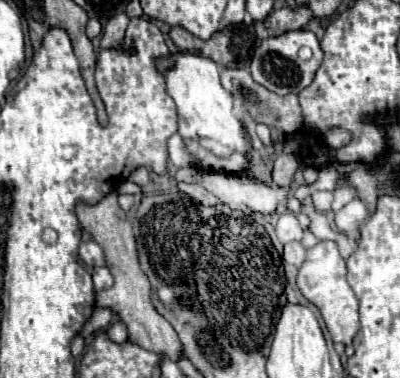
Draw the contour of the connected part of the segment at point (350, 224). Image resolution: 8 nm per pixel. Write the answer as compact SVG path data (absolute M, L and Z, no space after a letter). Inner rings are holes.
M355 198L351 200L347 206L343 206L337 214L335 214L335 226L339 232L345 232L345 234L353 234L359 230L359 226L367 220L367 208L365 204Z

